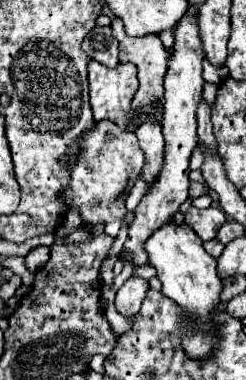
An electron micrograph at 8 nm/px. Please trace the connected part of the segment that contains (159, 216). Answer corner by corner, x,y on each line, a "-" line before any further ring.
182,17
174,29
174,53
168,61
168,73
164,79
164,117
162,117
162,133
166,139
164,149
164,165
152,185
148,187
146,195
142,197
140,205
134,211
134,221
128,231
128,241
124,243
124,251
128,253
126,259
134,261
136,265
146,265
146,253
142,253
142,243
146,237
150,237
150,231
158,229
166,217
172,217
180,205
188,199
188,187
190,187
190,155
194,147
198,145
198,133
196,133
196,109
202,99
202,43
198,37
198,23
196,17

